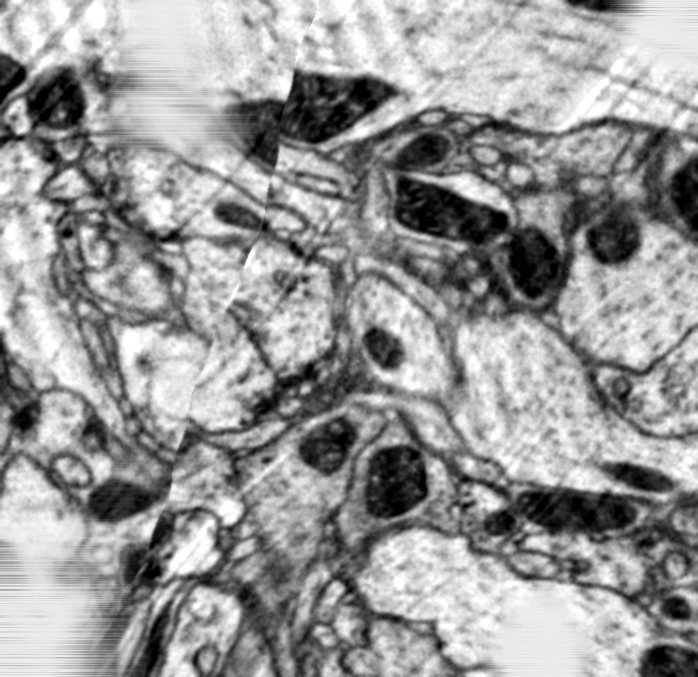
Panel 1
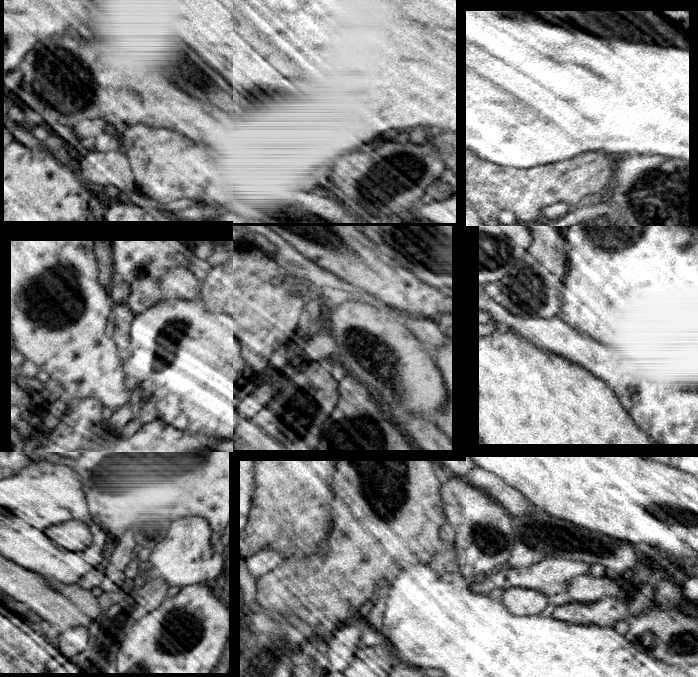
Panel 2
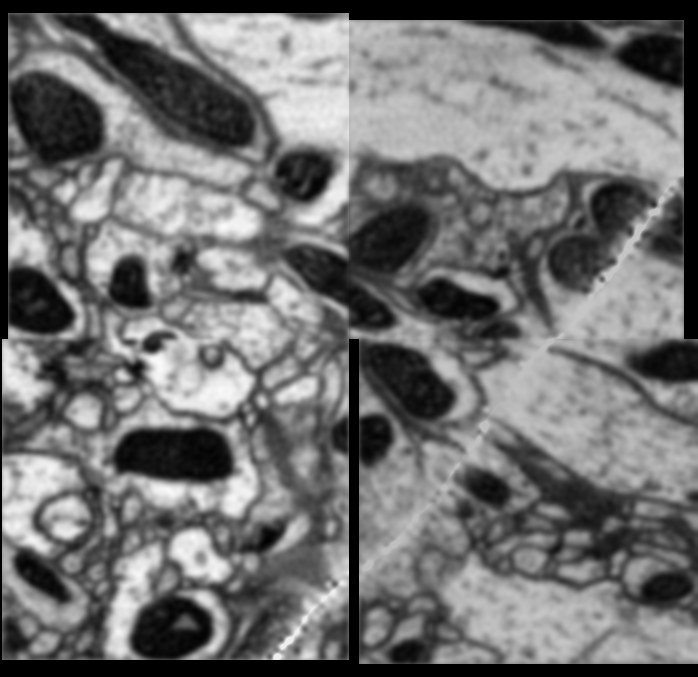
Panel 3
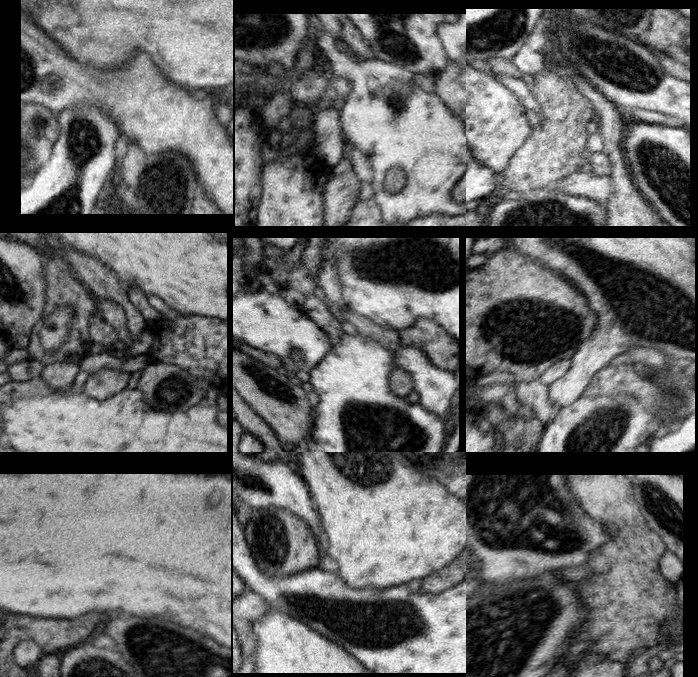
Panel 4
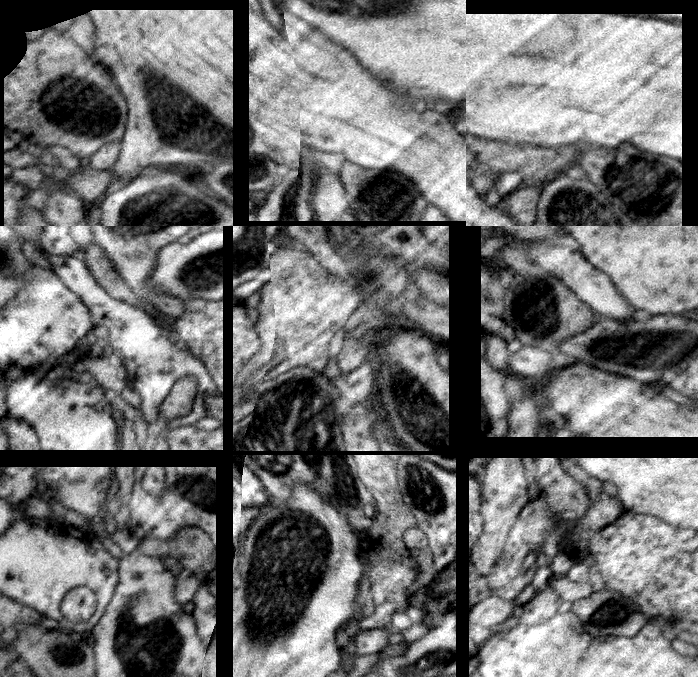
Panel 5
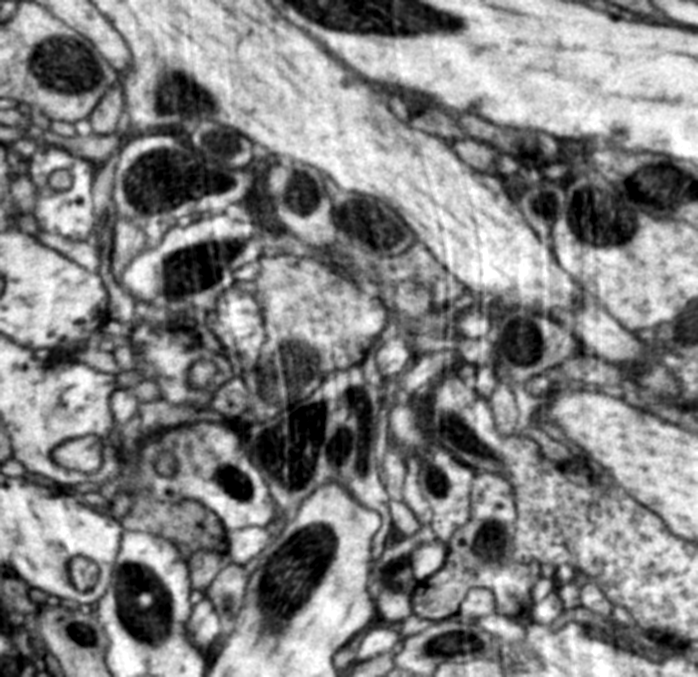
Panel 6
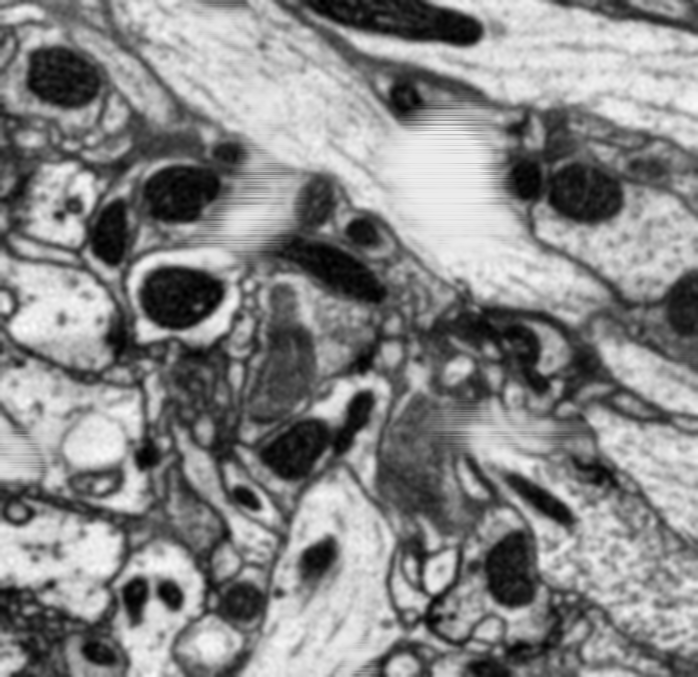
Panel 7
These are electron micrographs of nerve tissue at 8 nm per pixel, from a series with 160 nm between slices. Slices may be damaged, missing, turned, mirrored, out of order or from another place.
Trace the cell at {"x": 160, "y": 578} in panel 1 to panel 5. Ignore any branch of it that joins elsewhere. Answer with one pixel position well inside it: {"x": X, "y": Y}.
{"x": 205, "y": 612}

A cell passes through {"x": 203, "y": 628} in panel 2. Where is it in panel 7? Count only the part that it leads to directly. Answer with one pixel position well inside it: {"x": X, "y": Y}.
{"x": 160, "y": 591}

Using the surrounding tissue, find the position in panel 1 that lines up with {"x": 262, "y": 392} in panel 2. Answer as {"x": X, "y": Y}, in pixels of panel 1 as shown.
{"x": 297, "y": 414}

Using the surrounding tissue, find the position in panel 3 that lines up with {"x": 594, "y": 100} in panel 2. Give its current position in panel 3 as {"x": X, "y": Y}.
{"x": 556, "y": 116}

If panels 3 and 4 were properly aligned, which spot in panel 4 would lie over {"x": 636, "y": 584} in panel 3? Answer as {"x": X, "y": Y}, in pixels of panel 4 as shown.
{"x": 160, "y": 388}

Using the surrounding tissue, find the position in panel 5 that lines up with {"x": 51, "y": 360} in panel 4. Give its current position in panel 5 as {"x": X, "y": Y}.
{"x": 495, "y": 583}

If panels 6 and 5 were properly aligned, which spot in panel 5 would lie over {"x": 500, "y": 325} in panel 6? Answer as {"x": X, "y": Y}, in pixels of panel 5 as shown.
{"x": 509, "y": 297}

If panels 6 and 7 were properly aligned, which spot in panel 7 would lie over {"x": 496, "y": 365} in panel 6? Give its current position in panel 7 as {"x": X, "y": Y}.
{"x": 503, "y": 377}

